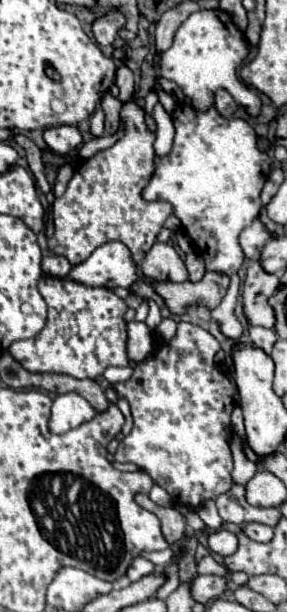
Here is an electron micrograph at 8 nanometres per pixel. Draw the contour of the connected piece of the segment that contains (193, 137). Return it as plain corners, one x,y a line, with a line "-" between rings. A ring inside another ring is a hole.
177,105
173,111
175,123
175,143
169,155
155,159
155,173
149,185
143,189
145,201
169,201
173,205
175,217
179,217
181,227
191,233
191,239
199,247
199,255
205,261
207,271
219,271
225,275
233,275
243,265
243,251
239,247
239,233
259,217
261,201
259,193
269,177
269,155
257,149
257,135
253,127
245,119
223,117
215,107
211,113
203,113
193,109
191,105

